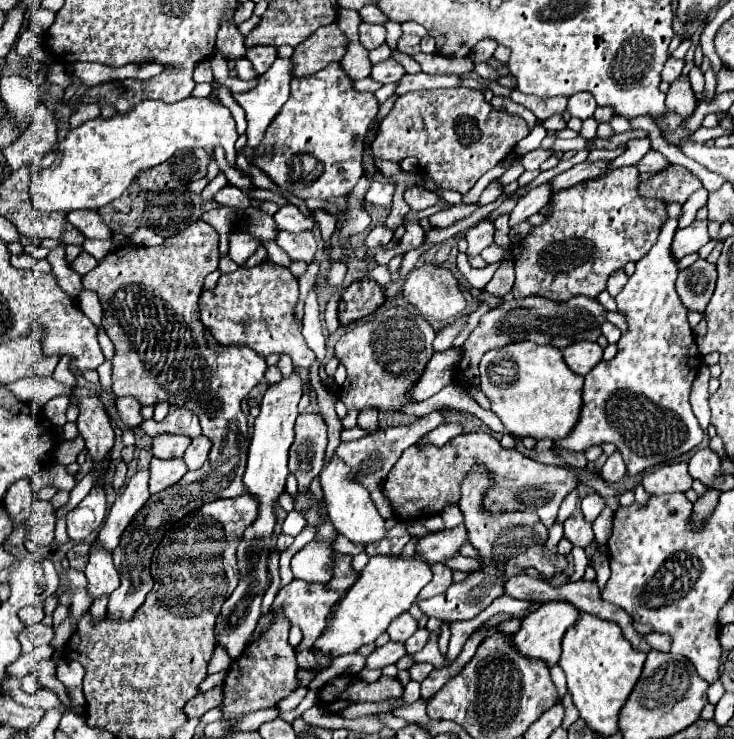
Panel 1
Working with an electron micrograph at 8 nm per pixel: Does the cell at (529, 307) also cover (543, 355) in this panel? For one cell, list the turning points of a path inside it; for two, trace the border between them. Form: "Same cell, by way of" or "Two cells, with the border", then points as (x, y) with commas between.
Two cells, with the border (481, 389), (479, 365), (489, 351), (523, 341), (530, 341), (539, 345), (550, 345), (562, 351)

